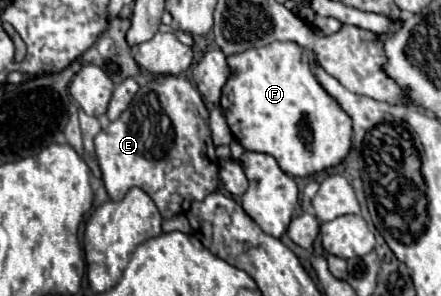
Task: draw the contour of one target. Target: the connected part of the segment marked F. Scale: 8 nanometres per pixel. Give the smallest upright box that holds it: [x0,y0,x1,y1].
[221,41,351,177]

